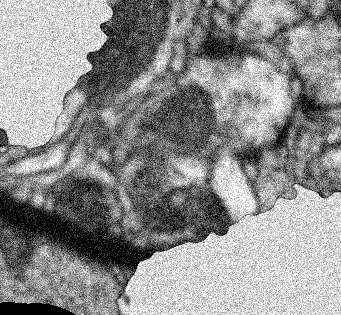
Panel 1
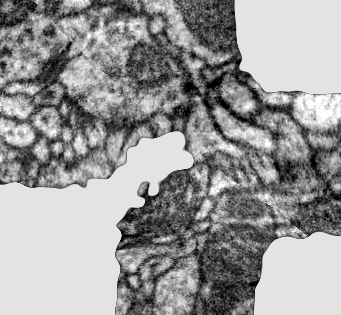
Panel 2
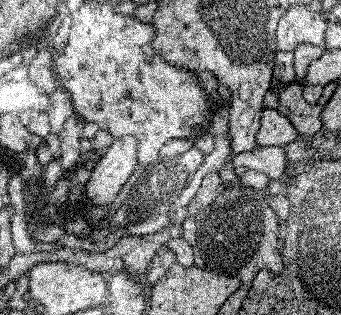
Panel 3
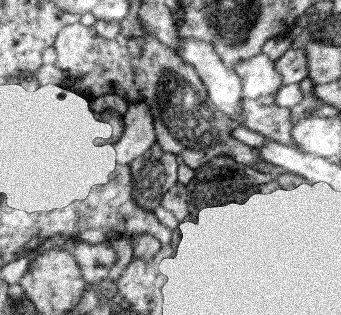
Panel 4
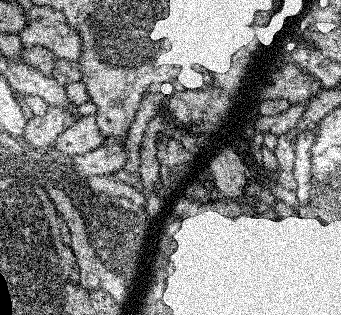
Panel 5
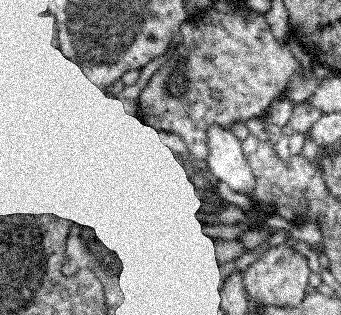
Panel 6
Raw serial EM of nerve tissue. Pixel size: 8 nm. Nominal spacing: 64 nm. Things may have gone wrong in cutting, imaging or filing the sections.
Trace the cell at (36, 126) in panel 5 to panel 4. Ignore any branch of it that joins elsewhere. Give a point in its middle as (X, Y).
(258, 77)

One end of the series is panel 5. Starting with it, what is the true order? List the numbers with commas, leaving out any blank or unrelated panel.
5, 3, 6, 2, 1, 4

